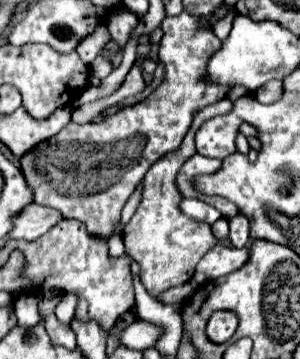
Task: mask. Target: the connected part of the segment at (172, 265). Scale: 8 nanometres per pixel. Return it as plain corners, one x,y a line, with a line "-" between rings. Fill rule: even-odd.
224,97
222,101
208,105
206,109
202,109
196,117
194,123
190,127
190,131
186,133
182,145
172,151
166,153
164,157
160,157
150,171
144,177
144,191
142,191
142,201
136,209
136,213
132,215
132,219
128,221
128,225
124,227
124,247
126,253
130,257
134,257
134,261
140,265
142,273
140,273
140,281
146,287
146,290
152,297
158,296
160,293
170,289
170,287
178,287
184,285
186,281
192,279
194,269
198,265
198,261
214,247
214,245
224,245
224,247
232,247
232,243
228,239
218,241
212,231
210,225
204,223
196,223
196,221
188,221
188,217
184,217
178,209
178,203
182,201
174,179
176,173
180,169
180,165
192,157
196,153
196,145
194,145
194,135
196,131
202,127
202,123
206,123
208,119
216,117
216,115
228,115
232,111
232,101
228,97

